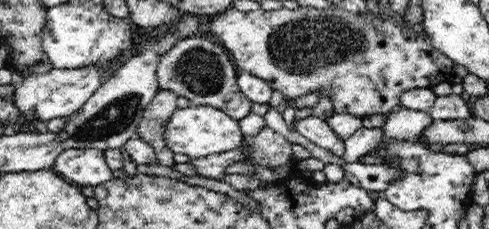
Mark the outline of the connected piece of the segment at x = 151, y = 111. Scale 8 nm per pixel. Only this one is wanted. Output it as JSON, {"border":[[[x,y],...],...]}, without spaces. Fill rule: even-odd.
{"border":[[[161,89],[157,91],[155,98],[142,112],[142,120],[137,127],[137,137],[148,143],[157,156],[156,166],[165,169],[173,168],[173,150],[165,144],[165,131],[169,125],[169,119],[177,108],[177,99],[174,91]]]}

